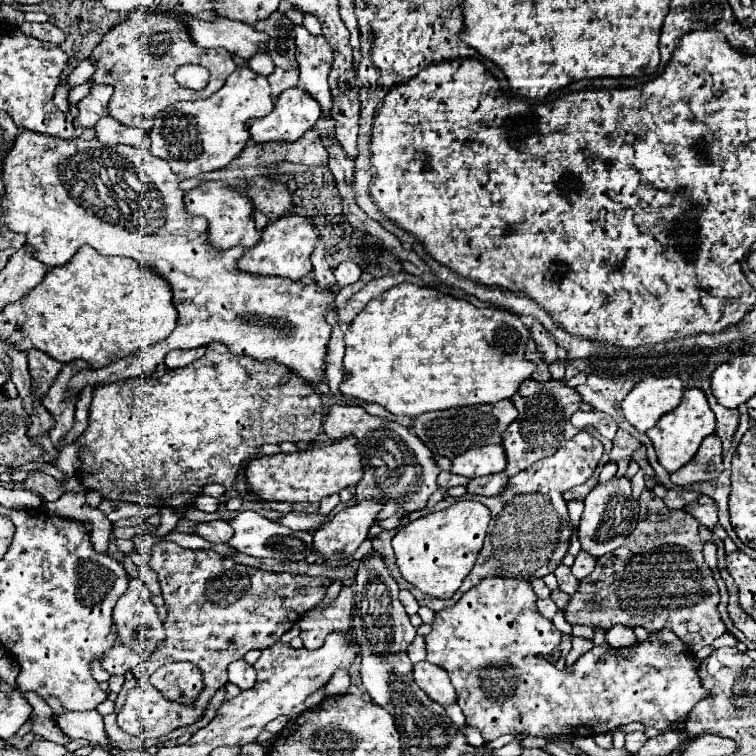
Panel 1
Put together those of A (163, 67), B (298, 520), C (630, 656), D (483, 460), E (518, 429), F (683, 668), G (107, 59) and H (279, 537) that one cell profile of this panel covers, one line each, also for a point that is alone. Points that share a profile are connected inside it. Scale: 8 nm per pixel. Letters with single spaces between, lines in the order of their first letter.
A G
B
C F
D
E
H

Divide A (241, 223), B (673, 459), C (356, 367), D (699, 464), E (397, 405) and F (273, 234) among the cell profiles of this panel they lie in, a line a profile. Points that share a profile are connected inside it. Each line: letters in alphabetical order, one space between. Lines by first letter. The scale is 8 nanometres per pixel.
A
B
C E
D
F

